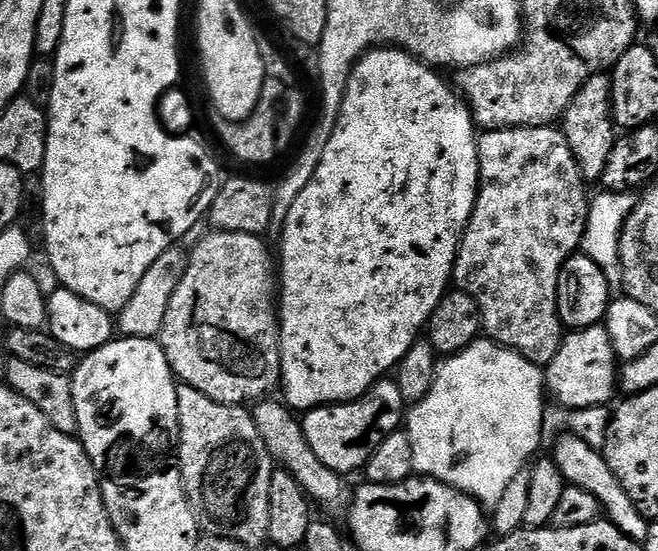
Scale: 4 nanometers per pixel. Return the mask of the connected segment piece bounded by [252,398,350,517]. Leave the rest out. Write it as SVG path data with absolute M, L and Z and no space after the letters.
M268 399L257 401L252 410L258 432L266 442L268 452L283 469L292 474L313 503L332 508L333 517L343 517L346 512L345 504L350 496L350 490L348 492L344 482L345 477L319 461L317 454L306 442L303 425L297 417L296 419L293 417L295 416L293 411L279 399L278 401Z

